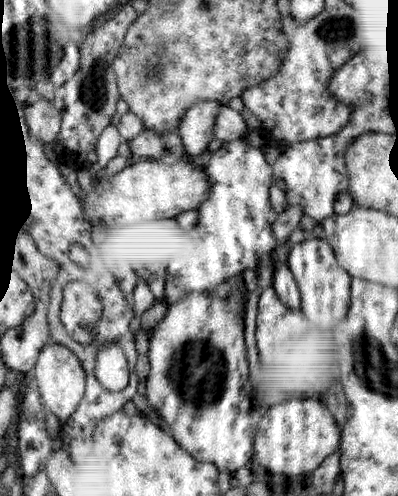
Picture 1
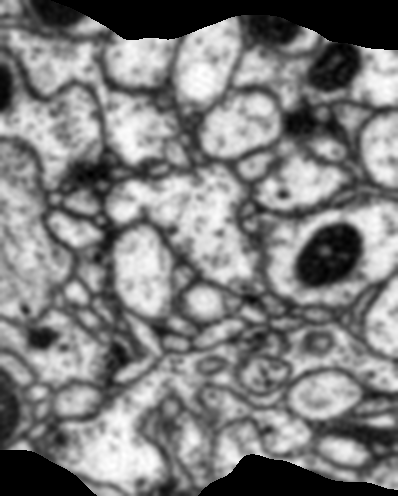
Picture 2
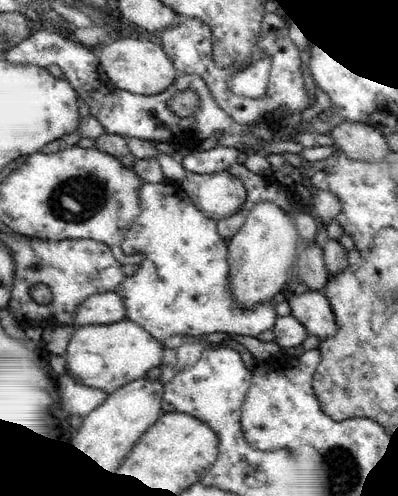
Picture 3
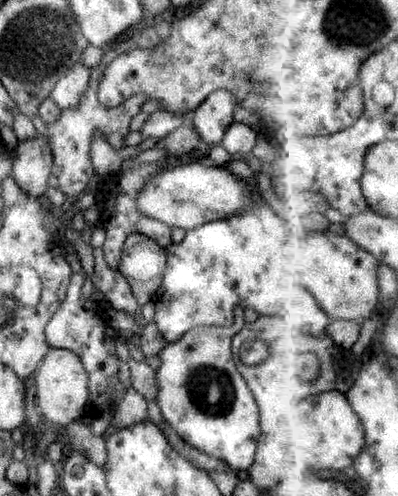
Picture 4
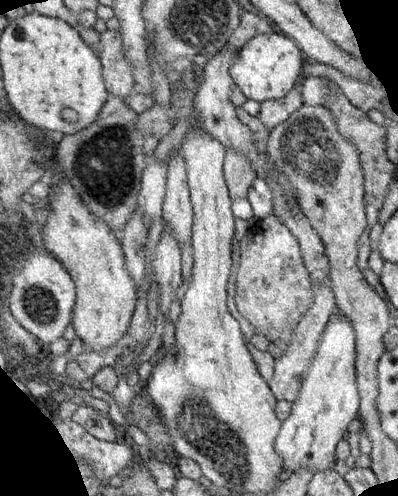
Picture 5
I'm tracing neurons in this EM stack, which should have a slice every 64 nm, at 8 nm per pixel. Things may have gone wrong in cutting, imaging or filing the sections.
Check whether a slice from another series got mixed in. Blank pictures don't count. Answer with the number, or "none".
5

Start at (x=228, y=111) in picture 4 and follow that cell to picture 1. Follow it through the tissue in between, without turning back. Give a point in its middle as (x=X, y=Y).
(x=198, y=129)

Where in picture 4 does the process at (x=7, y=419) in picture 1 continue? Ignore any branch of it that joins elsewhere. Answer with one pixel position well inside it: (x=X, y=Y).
(x=11, y=407)

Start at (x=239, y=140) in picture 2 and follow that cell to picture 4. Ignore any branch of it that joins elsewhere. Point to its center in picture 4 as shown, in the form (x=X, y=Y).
(x=344, y=278)

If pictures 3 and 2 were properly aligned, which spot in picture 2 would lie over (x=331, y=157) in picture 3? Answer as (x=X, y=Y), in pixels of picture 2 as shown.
(x=110, y=378)

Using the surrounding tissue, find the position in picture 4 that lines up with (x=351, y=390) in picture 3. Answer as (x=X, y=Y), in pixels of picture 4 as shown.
(x=266, y=58)

